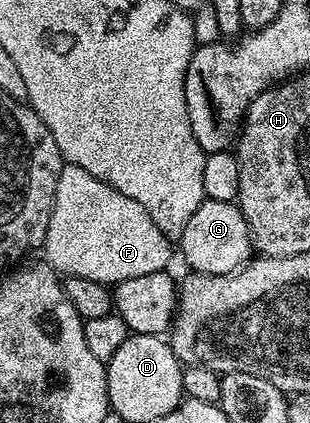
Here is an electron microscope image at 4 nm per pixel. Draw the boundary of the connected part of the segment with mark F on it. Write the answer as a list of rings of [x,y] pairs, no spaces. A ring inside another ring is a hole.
[[[68,163],[63,166],[61,177],[57,177],[57,193],[53,201],[53,213],[49,217],[49,229],[41,248],[42,254],[47,254],[45,256],[46,262],[54,267],[60,276],[85,277],[89,281],[97,281],[104,285],[129,281],[133,277],[145,277],[145,273],[157,273],[158,271],[167,271],[170,268],[171,247],[173,251],[172,240],[167,239],[165,233],[161,233],[161,229],[157,229],[157,225],[153,225],[153,217],[149,217],[149,213],[145,213],[145,209],[140,203],[133,201],[133,197],[125,197],[125,193],[113,189],[113,185],[109,185],[105,181],[97,181],[97,177],[93,177],[93,173],[85,173],[85,169],[81,169],[77,165]]]

